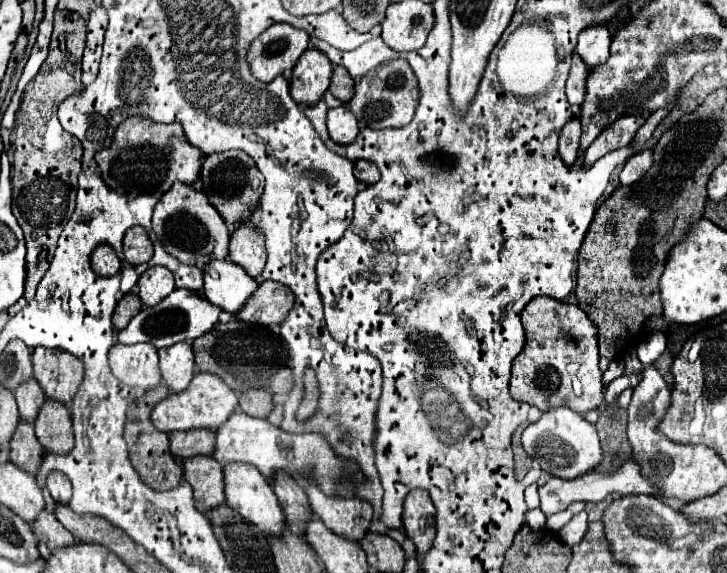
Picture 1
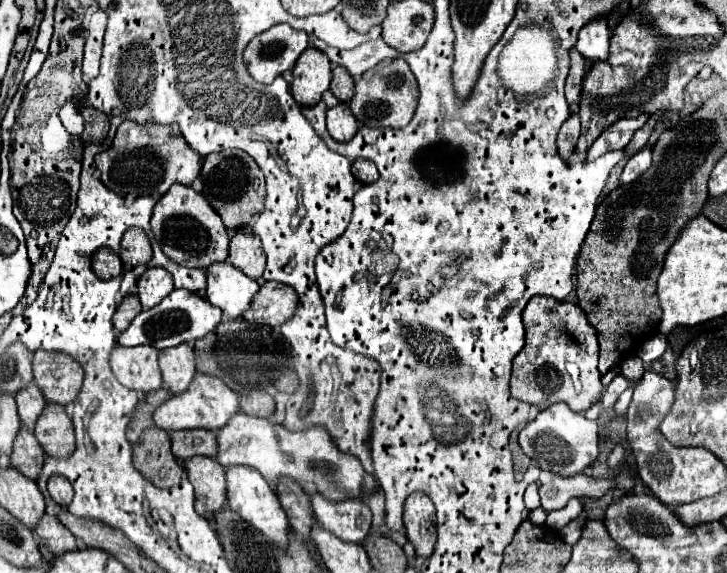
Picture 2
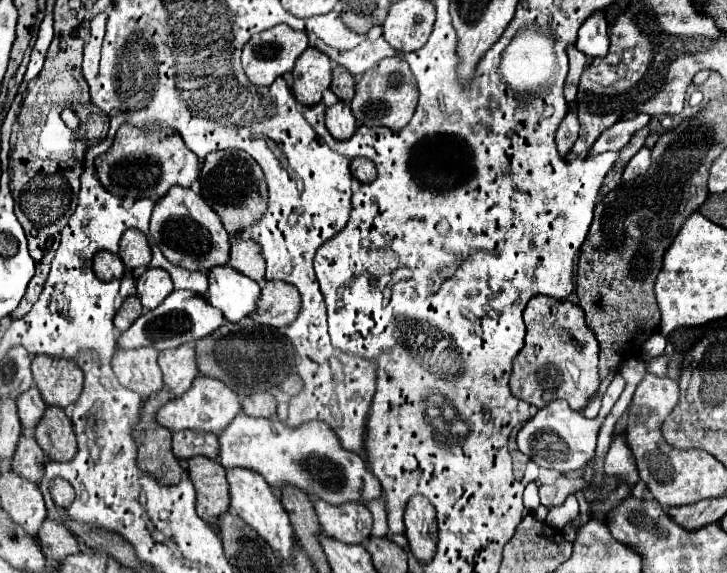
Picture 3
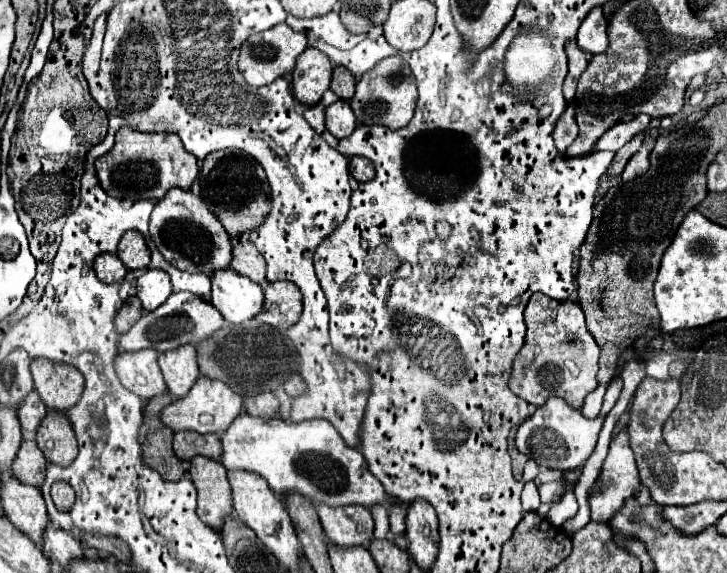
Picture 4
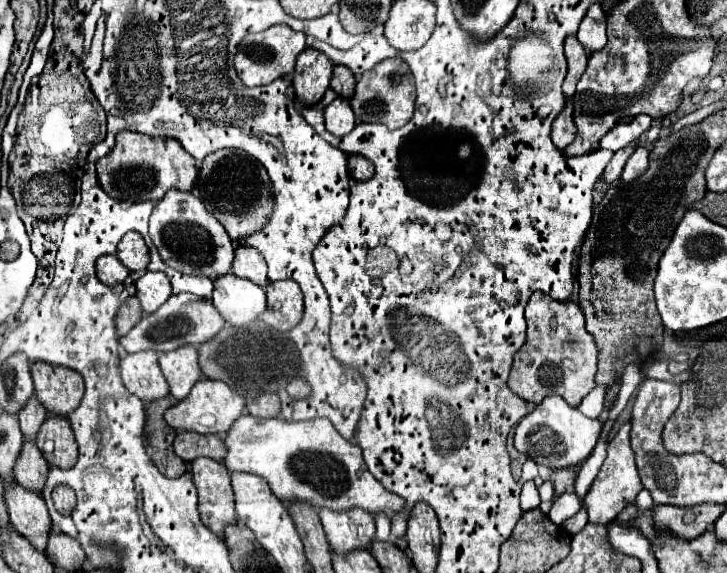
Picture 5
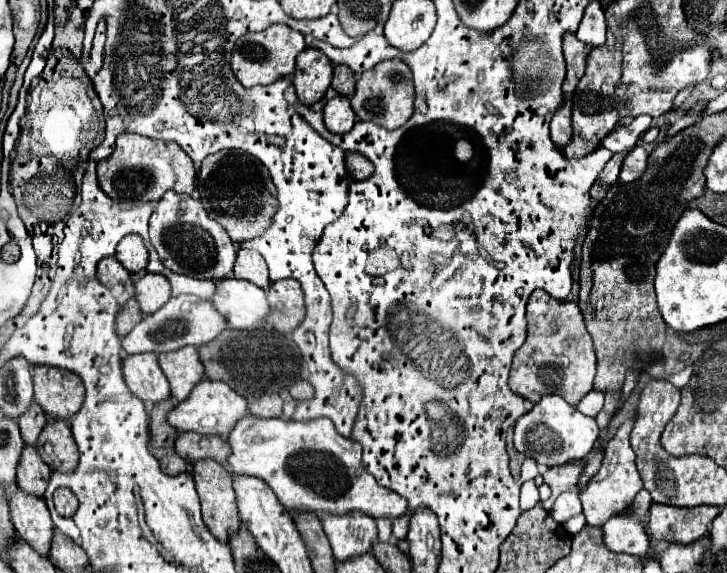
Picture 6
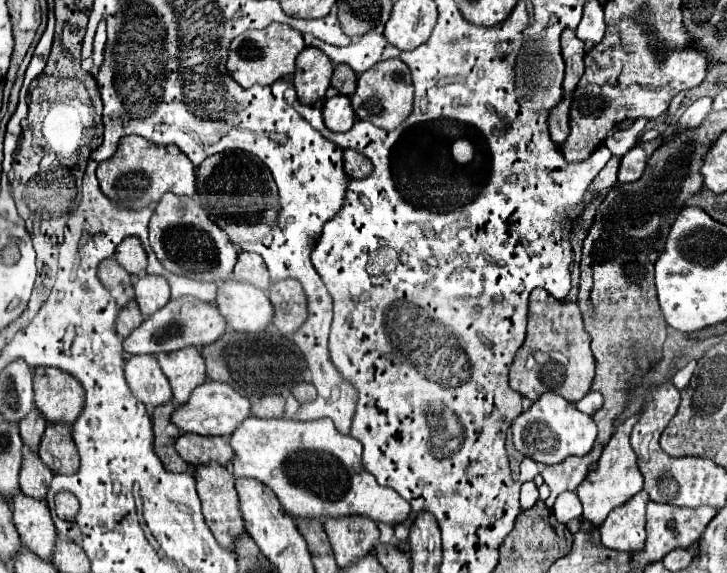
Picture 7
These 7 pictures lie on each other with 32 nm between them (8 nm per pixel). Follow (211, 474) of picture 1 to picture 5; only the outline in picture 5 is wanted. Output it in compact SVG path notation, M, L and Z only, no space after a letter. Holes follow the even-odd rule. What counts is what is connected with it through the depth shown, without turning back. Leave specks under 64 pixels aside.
M196 458L190 464L190 472L198 488L198 512L202 522L214 534L224 536L224 526L236 520L228 468L216 460Z

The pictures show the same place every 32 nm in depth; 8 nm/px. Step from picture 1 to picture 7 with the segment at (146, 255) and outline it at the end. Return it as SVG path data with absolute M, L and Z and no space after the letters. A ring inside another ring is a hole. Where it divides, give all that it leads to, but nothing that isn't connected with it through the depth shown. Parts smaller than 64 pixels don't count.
M138 236L124 238L118 244L114 258L130 274L142 274L146 270L146 250L144 250L144 246L142 246Z

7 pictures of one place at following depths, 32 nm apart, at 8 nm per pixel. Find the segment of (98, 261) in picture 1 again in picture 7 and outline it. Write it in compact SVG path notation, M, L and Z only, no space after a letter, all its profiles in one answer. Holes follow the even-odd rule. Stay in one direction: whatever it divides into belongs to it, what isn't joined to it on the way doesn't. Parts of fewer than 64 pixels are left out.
M108 258L108 260L100 262L100 266L98 266L98 278L100 278L100 282L108 290L122 288L122 286L130 284L130 274L114 258Z

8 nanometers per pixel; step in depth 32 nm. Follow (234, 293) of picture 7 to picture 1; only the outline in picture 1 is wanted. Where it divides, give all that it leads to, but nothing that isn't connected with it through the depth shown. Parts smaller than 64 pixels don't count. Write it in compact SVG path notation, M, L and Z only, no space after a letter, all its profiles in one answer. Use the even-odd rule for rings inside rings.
M212 258L204 268L204 296L230 314L236 314L256 288L256 280L228 258Z

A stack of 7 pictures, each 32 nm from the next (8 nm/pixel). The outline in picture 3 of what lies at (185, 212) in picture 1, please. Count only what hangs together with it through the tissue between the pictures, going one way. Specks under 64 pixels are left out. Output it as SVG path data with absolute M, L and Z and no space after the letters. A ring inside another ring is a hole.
M172 186L172 190L168 190L168 194L156 202L150 220L150 234L170 262L176 262L174 258L178 254L178 266L188 270L208 272L212 266L224 266L230 258L228 232L224 230L218 214L204 202L202 196L184 186Z

